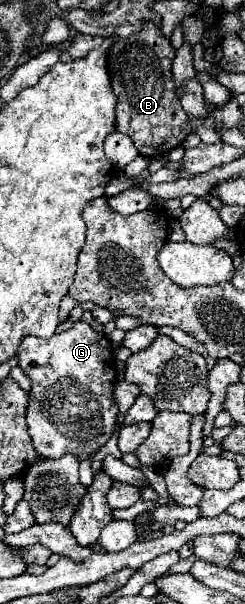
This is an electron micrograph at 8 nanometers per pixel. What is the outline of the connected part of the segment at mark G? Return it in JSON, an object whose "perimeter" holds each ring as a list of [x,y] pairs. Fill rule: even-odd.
{"perimeter":[[[80,319],[70,329],[62,333],[54,333],[48,339],[24,337],[20,341],[20,349],[16,357],[18,357],[18,367],[22,367],[32,381],[32,389],[28,393],[30,403],[26,409],[26,423],[30,427],[32,445],[38,451],[38,455],[52,457],[52,459],[58,459],[66,453],[74,453],[80,459],[94,455],[112,437],[116,425],[116,413],[118,413],[118,405],[112,393],[118,371],[114,367],[114,351],[110,339],[104,333],[94,331],[90,323]]]}

